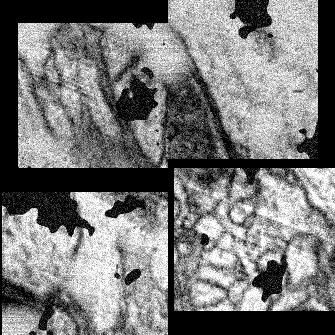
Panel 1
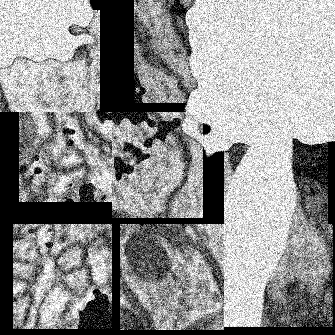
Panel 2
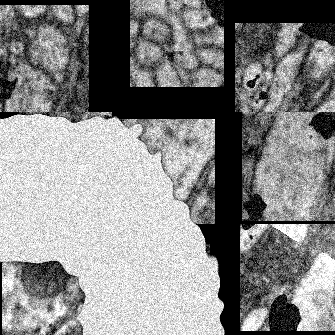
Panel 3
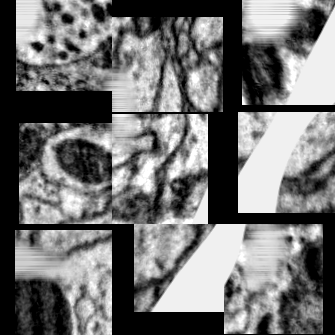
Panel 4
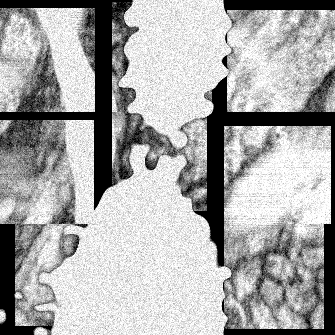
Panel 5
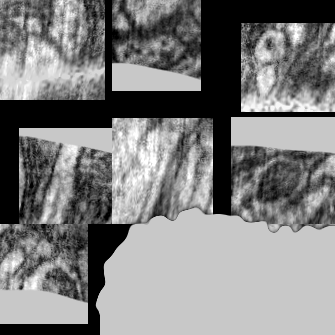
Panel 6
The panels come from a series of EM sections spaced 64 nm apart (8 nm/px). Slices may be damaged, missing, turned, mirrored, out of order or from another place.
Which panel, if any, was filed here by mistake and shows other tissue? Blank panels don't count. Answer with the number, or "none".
4

